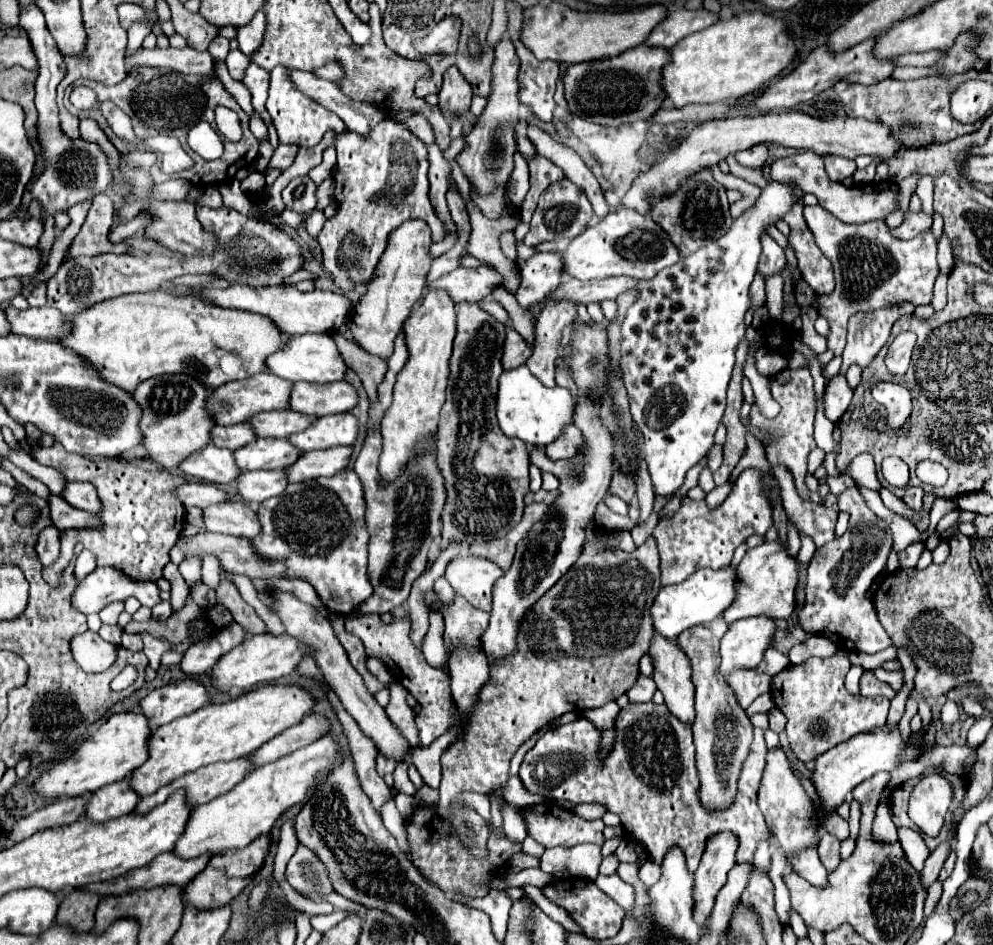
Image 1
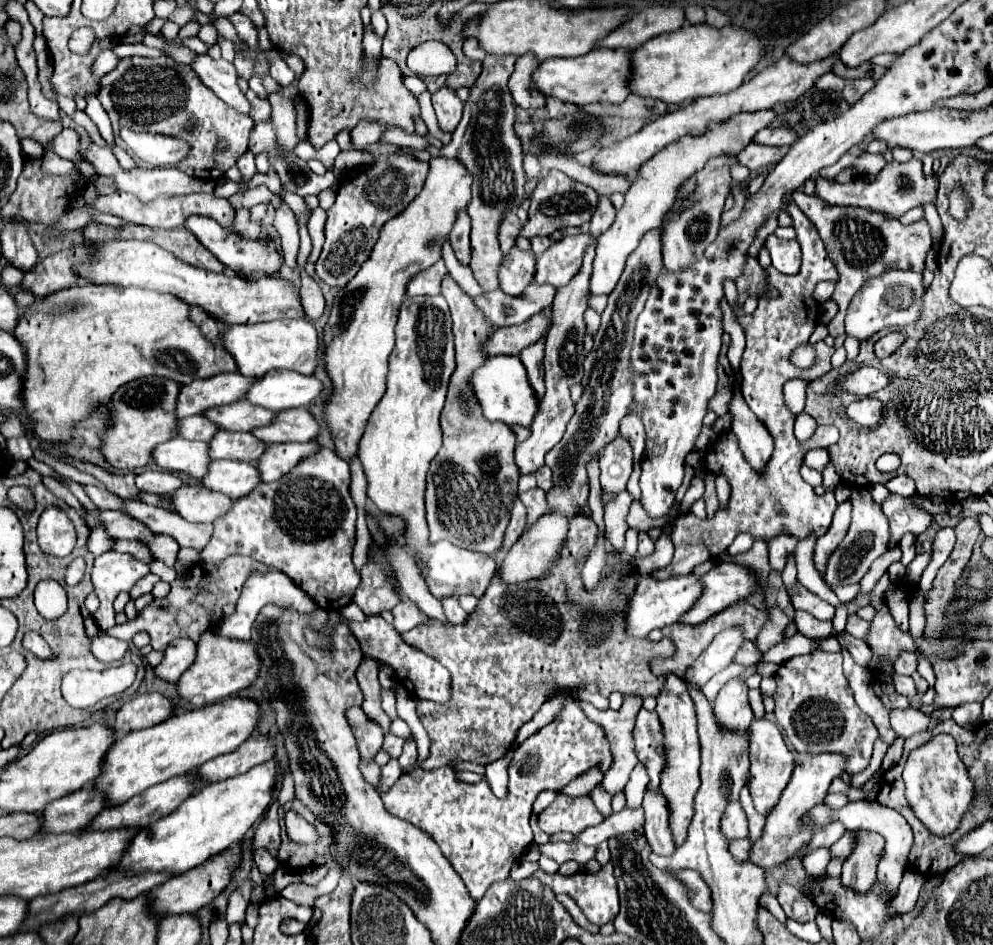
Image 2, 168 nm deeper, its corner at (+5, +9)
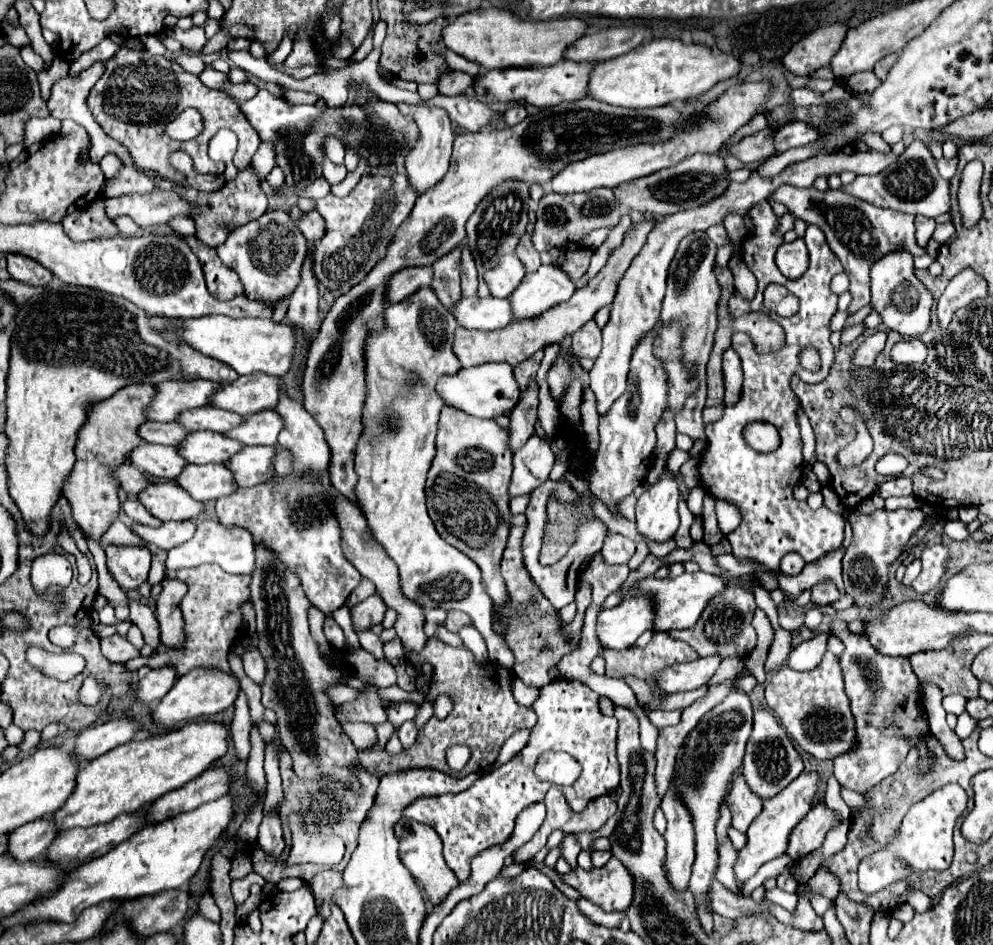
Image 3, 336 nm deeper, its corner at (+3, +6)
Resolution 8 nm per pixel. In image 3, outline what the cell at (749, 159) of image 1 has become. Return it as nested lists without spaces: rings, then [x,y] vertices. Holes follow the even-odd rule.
[[[794,121],[794,123],[788,123],[780,129],[776,129],[774,133],[774,143],[776,143],[776,149],[782,153],[782,151],[788,151],[792,147],[802,147],[802,145],[808,145],[812,141],[818,139],[818,131],[812,129],[808,123],[800,123],[800,121]]]

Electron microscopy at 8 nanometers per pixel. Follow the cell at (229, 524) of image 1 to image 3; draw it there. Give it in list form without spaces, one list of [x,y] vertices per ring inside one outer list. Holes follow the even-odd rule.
[[[172,481],[152,483],[138,495],[138,499],[160,521],[192,521],[206,511],[206,505],[202,501],[192,499],[188,491]]]

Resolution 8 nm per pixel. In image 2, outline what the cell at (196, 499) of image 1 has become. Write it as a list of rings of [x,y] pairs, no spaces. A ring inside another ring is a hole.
[[[142,470],[136,474],[136,486],[140,492],[150,492],[150,494],[168,494],[176,488],[180,488],[180,478],[176,478],[170,472],[162,470]]]

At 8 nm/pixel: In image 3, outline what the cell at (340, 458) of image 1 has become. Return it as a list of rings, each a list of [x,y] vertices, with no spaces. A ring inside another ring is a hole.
[[[245,446],[228,461],[226,467],[230,467],[230,471],[236,475],[236,483],[240,487],[254,487],[276,475],[276,451],[278,449],[271,446]]]

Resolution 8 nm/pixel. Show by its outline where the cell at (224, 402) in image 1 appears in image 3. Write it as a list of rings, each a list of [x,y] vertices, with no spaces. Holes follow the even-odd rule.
[[[194,379],[194,381],[164,381],[158,387],[156,399],[148,409],[150,421],[174,421],[182,411],[210,405],[212,395],[222,387],[220,383]]]

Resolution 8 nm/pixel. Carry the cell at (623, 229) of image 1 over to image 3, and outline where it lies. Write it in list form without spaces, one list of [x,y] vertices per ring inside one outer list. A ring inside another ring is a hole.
[[[554,263],[540,265],[536,273],[528,273],[522,279],[520,287],[510,297],[514,321],[536,317],[546,309],[568,301],[574,291],[576,285],[564,269]]]

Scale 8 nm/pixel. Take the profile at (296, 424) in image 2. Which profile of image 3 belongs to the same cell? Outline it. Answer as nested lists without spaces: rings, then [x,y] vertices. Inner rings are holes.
[[[262,411],[260,415],[248,417],[240,427],[234,427],[226,435],[244,443],[244,445],[276,445],[278,443],[278,433],[282,429],[284,429],[284,421],[282,421],[280,415],[276,415],[276,411]]]

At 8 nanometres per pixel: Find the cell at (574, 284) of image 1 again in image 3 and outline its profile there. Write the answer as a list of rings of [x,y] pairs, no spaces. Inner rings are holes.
[[[468,297],[456,303],[452,315],[458,319],[458,325],[466,329],[498,329],[512,323],[512,303],[510,299],[498,297]]]

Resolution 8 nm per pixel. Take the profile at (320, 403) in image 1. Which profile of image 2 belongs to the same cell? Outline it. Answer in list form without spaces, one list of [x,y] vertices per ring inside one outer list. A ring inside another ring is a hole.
[[[274,370],[274,372],[266,372],[266,376],[254,380],[254,384],[250,386],[250,392],[246,392],[246,400],[256,404],[256,406],[268,408],[272,412],[282,412],[286,408],[306,406],[320,390],[322,390],[322,384],[314,376],[304,376],[304,374],[298,374],[298,372]]]

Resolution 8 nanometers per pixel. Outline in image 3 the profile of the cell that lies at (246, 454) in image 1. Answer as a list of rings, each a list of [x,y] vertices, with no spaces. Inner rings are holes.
[[[194,431],[180,445],[188,463],[228,463],[244,445],[214,431]]]

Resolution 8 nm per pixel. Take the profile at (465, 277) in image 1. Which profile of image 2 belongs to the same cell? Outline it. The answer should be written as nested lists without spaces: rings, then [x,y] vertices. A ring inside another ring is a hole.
[[[442,260],[432,264],[430,268],[418,272],[410,278],[406,286],[406,296],[436,296],[440,294],[440,282],[446,274],[446,266]]]

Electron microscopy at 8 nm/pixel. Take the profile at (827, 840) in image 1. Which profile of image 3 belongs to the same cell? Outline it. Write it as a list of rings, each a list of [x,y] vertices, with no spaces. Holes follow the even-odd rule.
[[[834,619],[830,623],[830,631],[846,645],[846,651],[840,655],[840,665],[856,719],[856,731],[860,735],[856,751],[834,759],[834,777],[842,787],[856,793],[866,793],[876,783],[892,775],[912,747],[924,749],[922,737],[918,735],[926,731],[928,717],[926,713],[920,713],[920,705],[916,705],[916,713],[904,713],[908,697],[918,697],[920,691],[918,677],[914,675],[908,657],[888,657],[878,653],[864,633],[854,635],[844,621]]]

